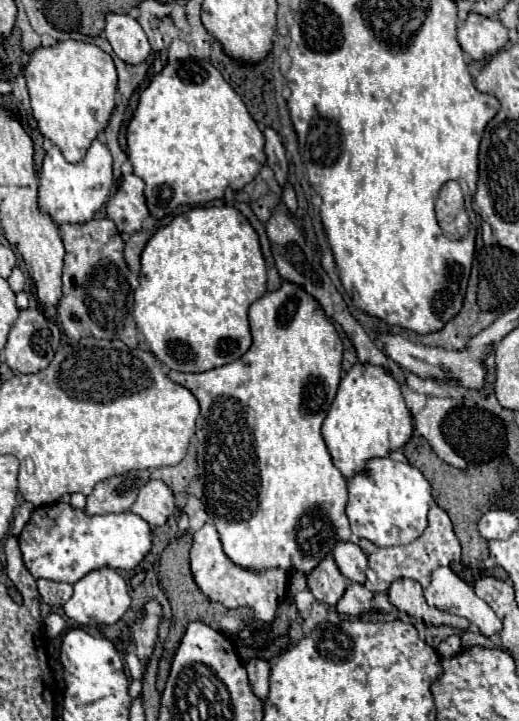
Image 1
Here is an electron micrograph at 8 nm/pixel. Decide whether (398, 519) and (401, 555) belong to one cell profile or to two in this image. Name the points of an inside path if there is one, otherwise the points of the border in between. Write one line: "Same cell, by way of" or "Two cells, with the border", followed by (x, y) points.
Two cells, with the border (356, 540), (370, 540), (373, 544), (382, 547), (411, 544), (425, 531), (427, 514), (429, 513), (430, 505), (433, 504)

